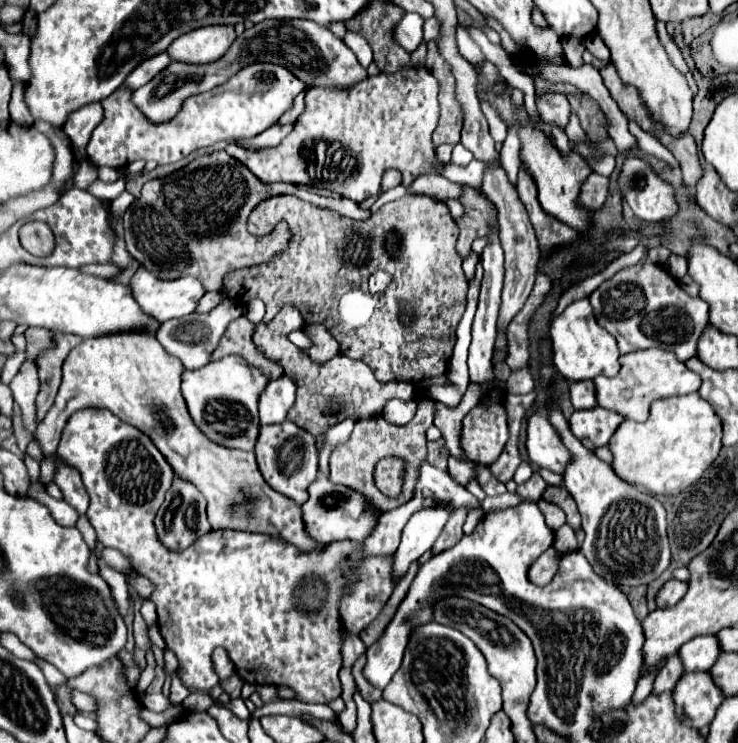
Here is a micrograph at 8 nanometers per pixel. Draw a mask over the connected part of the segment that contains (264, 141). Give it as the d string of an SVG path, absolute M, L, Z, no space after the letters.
M294 123L288 125L273 125L263 133L250 139L238 139L234 143L249 145L257 149L276 147L292 131Z

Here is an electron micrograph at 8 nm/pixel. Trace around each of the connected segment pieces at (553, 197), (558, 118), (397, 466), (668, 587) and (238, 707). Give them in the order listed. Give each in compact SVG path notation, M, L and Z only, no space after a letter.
M503 93L503 95L497 95L497 97L495 95L485 95L485 97L489 97L493 101L493 105L497 107L497 111L501 113L501 117L507 125L513 125L513 123L521 125L521 129L519 129L519 135L521 135L521 163L525 165L525 169L533 175L533 179L537 183L539 203L541 203L543 211L557 217L559 221L567 223L569 227L573 227L577 231L585 231L589 227L589 215L591 213L585 211L585 209L579 209L575 203L577 203L577 197L579 197L581 181L585 181L585 177L591 173L587 163L577 153L571 153L569 157L563 157L557 151L557 147L539 129L531 127L525 109L519 109L519 111L513 109L509 93Z
M559 93L543 95L541 99L537 99L537 109L545 123L557 125L561 129L567 127L569 117L571 117L571 105L565 95L559 95Z
M387 457L377 463L373 479L375 479L377 489L383 495L397 497L401 493L403 473L405 473L405 463L401 463L401 459L397 459L397 457Z
M671 579L663 585L663 589L657 595L657 607L673 607L677 605L687 591L687 583L681 583L677 579Z
M231 699L227 705L225 705L229 711L233 711L239 719L245 719L245 721L249 721L249 709L245 707L245 703L243 703L243 699Z

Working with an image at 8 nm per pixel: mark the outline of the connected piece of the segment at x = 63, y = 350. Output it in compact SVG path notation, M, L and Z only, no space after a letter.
M55 333L55 347L53 351L47 349L39 355L37 367L39 367L39 379L41 379L41 391L35 401L35 419L41 423L41 419L47 415L49 407L53 405L53 399L57 395L62 380L62 365L67 357L67 353L79 345L82 338L78 335L63 335Z

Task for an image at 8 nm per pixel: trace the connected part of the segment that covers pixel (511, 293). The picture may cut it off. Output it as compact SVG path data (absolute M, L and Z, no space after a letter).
M487 169L481 189L499 209L499 227L501 227L499 239L501 239L501 247L505 251L505 287L503 287L503 303L501 303L501 311L499 311L499 327L505 329L509 325L509 321L515 317L515 313L525 305L525 301L533 289L541 251L537 251L537 237L535 237L533 225L529 223L525 205L521 203L515 187L507 181L505 171L503 169Z

